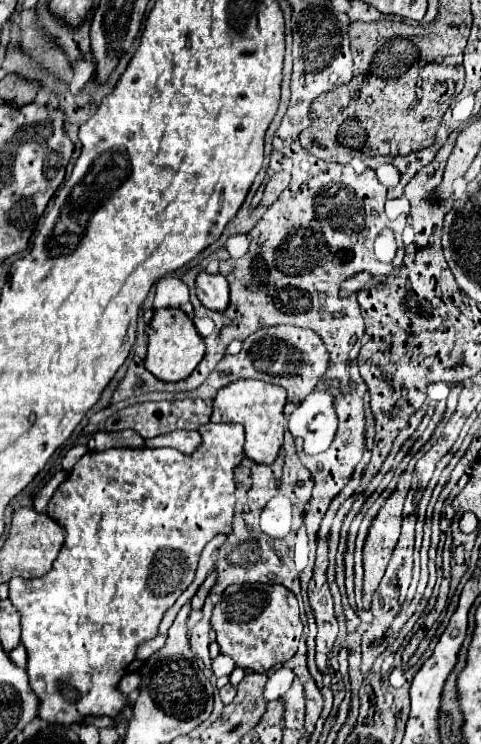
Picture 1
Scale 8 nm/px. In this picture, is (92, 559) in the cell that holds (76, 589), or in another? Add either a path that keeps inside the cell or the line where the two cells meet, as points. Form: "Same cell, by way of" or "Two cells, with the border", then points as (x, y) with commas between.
Same cell, by way of (89, 575)

